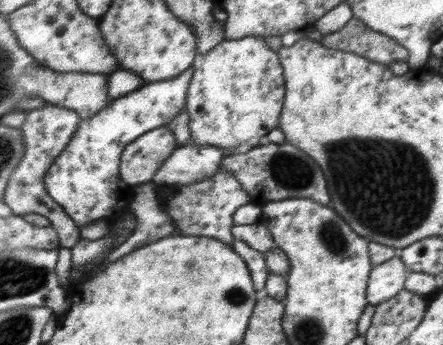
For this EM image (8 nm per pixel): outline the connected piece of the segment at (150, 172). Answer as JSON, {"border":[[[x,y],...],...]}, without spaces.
{"border":[[[164,125],[138,136],[121,153],[120,175],[131,189],[153,180],[154,172],[178,147],[173,133]]]}

